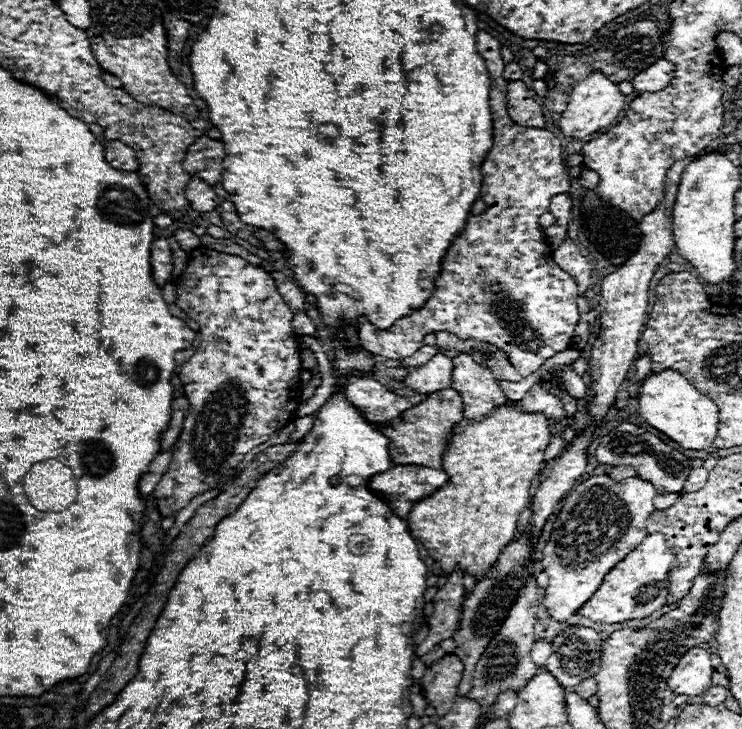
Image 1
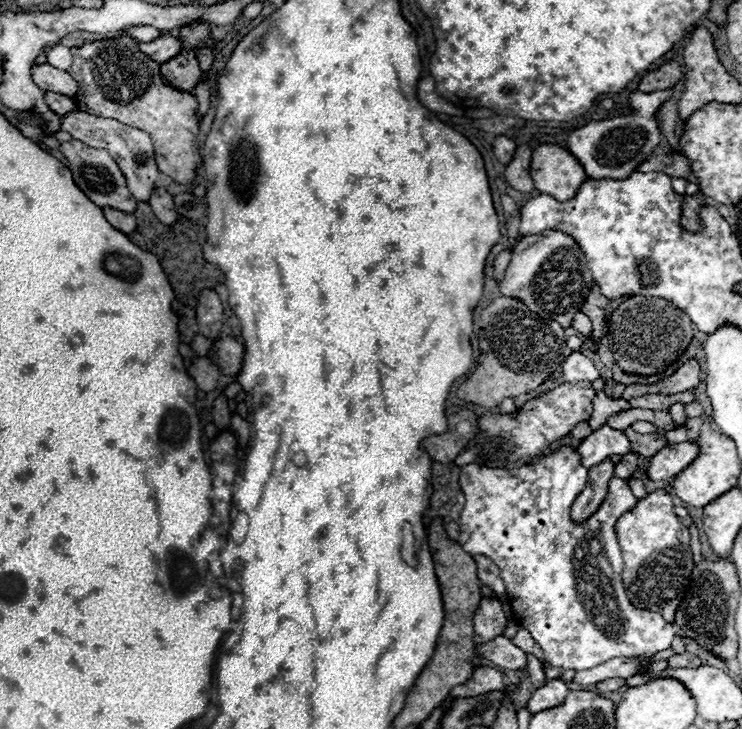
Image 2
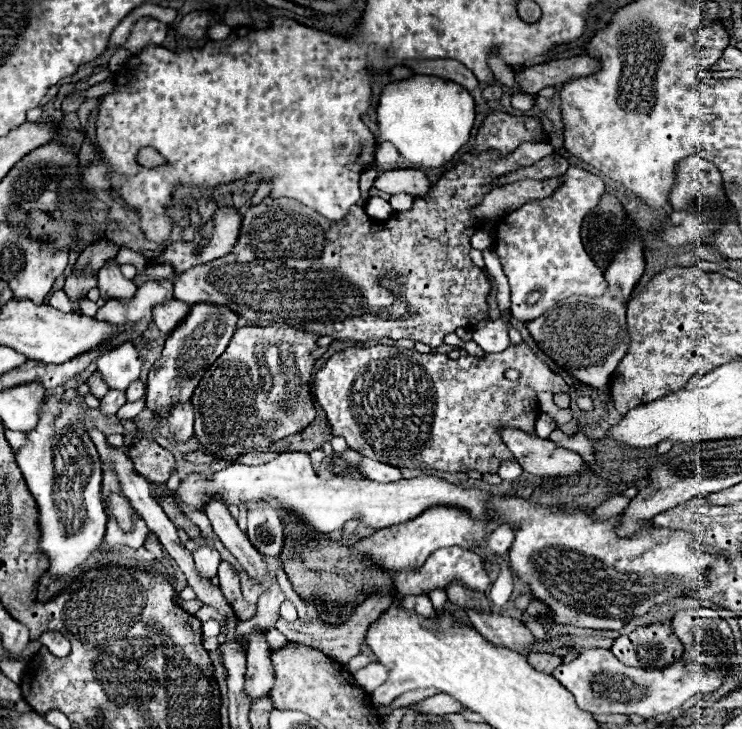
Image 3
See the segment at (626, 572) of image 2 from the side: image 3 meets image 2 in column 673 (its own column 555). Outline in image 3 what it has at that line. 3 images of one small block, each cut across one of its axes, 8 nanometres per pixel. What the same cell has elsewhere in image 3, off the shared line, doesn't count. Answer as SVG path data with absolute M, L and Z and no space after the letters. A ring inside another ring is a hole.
M282 452L278 458L260 466L230 464L212 478L190 474L176 490L176 502L192 510L204 512L214 498L220 498L226 508L232 504L246 506L270 502L278 512L294 514L300 524L316 534L340 530L354 518L364 526L380 530L408 522L434 506L462 508L472 518L486 516L490 520L500 520L500 524L514 528L514 544L509 550L512 572L536 600L552 610L552 620L556 624L596 630L620 630L652 606L664 604L668 598L680 598L686 592L696 592L698 584L704 584L704 572L708 572L718 558L718 554L696 550L694 536L688 532L672 532L648 522L642 524L634 536L622 538L616 534L622 514L608 520L594 520L594 510L570 510L566 504L540 506L522 496L496 496L486 490L452 484L438 476L402 478L388 484L368 478L354 480L337 476L331 483L326 482L316 476L310 456L304 452Z

